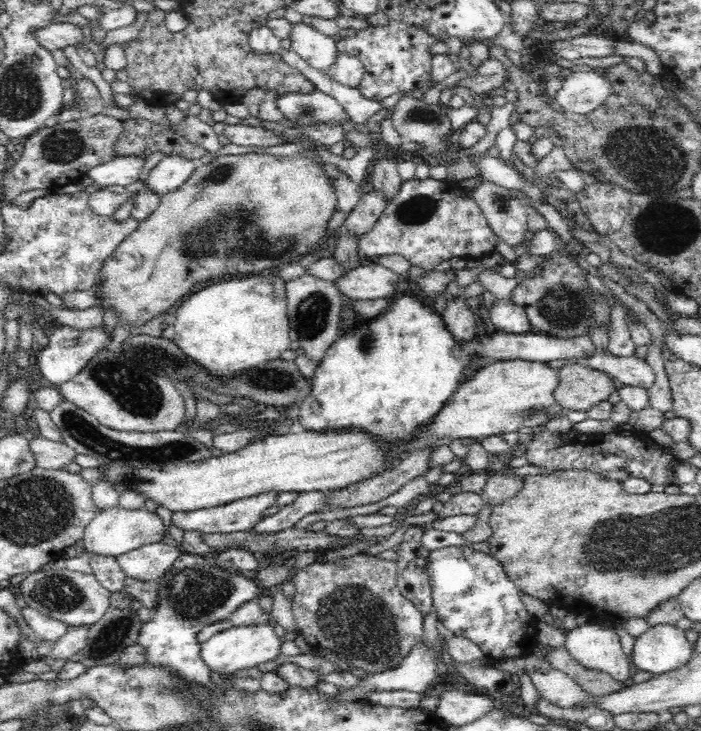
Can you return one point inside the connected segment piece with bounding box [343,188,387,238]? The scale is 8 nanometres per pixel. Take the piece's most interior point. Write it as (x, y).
(368, 209)

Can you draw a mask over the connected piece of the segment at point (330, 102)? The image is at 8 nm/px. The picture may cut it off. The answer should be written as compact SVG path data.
M314 89L311 93L287 92L276 99L278 110L285 120L295 126L311 126L316 122L351 122L350 115L329 94Z

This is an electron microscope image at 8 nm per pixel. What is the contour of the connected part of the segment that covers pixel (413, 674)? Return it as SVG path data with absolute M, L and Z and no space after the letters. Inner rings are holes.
M423 637L412 647L409 655L403 658L396 668L381 673L369 673L360 678L356 686L341 689L336 699L338 701L367 701L368 692L372 692L372 690L427 692L429 684L437 678L438 662L436 661L435 648L426 645L422 640L424 640Z

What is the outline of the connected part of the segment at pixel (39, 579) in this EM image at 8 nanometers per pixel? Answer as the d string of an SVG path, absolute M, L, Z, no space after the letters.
M66 567L29 573L28 577L18 584L16 591L25 600L26 606L64 622L68 627L90 627L96 624L110 607L112 594L93 574L72 571Z

